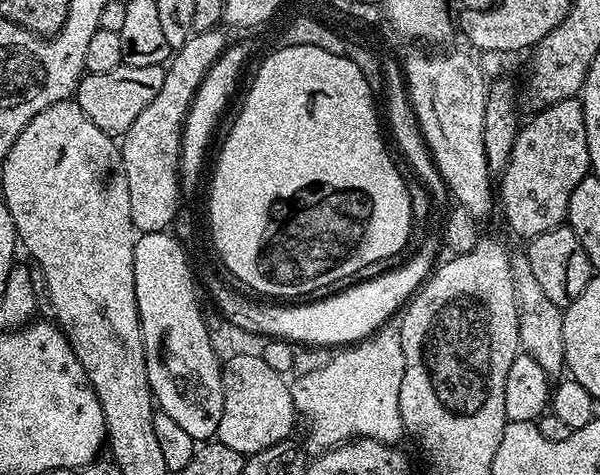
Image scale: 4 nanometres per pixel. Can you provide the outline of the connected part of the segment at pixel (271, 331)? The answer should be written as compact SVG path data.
M437 232L428 234L420 243L418 253L402 265L380 275L354 284L334 295L299 303L272 303L264 307L226 287L216 276L210 276L206 287L219 313L232 325L252 333L266 333L270 339L288 340L298 345L342 347L369 337L387 324L429 278L442 241Z

